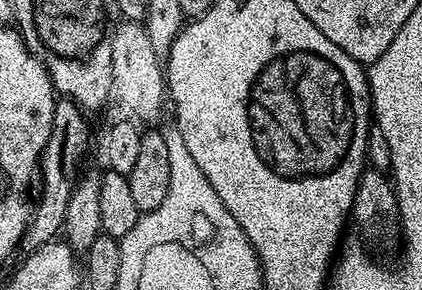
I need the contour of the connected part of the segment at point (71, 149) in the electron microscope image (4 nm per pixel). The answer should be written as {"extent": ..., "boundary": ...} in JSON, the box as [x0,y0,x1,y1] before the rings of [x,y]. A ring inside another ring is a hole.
{"extent":[19,97,88,253],"boundary":[[[71,97],[57,98],[54,109],[52,132],[38,168],[38,194],[34,199],[34,210],[28,227],[24,230],[19,250],[27,253],[53,242],[63,232],[66,208],[70,206],[70,193],[74,193],[80,162],[88,151],[88,123],[85,112]]]}

